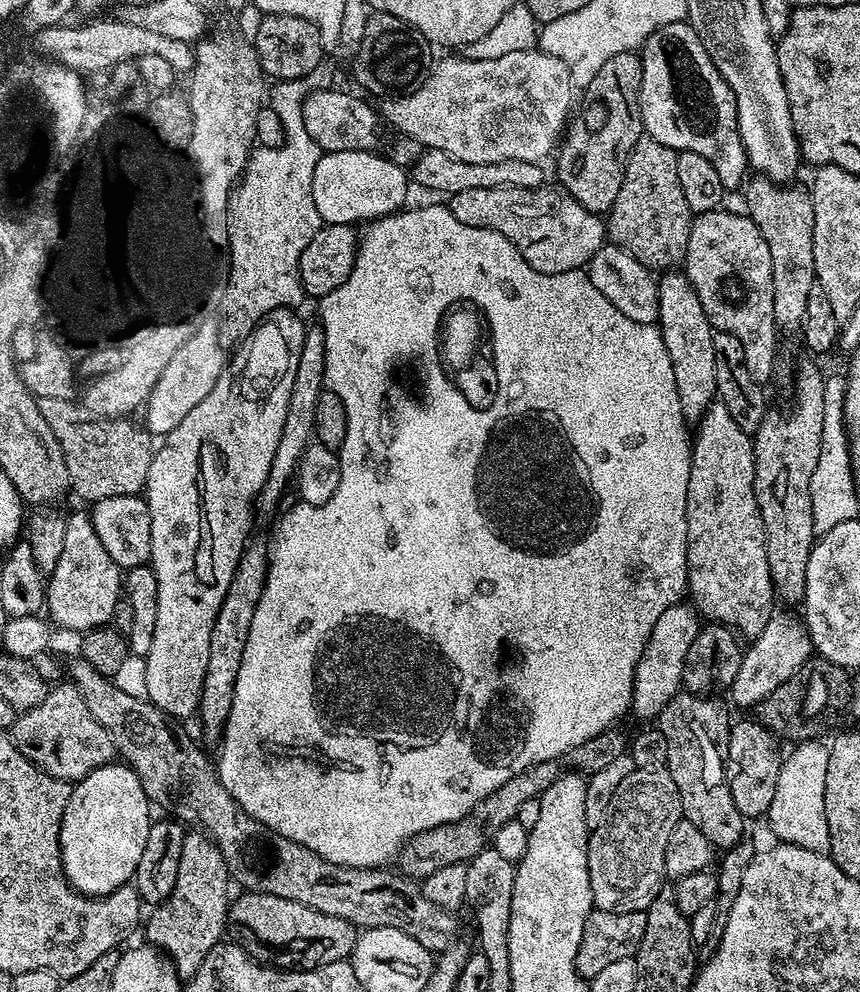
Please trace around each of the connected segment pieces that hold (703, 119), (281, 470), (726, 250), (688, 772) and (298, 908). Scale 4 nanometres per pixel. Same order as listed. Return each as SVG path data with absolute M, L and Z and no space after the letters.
M667 24L654 30L645 38L638 55L642 62L640 117L645 133L677 153L702 154L718 170L724 189L732 190L740 183L741 187L750 165L738 130L734 94L722 74L718 74L691 24Z
M318 326L305 331L304 344L300 347L298 370L294 374L294 390L290 390L290 406L286 414L286 426L282 426L282 438L278 438L278 450L274 450L274 462L270 462L270 474L262 486L260 495L256 497L255 507L264 516L268 516L276 508L276 503L284 494L284 487L289 487L300 455L314 440L314 409L318 407L318 398L324 383L324 332Z
M701 212L693 215L690 242L682 271L706 310L706 318L717 332L734 334L746 354L746 370L761 386L777 371L778 329L774 322L774 270L770 270L770 246L762 238L752 217L736 212Z
M681 690L661 711L658 727L666 734L666 771L674 778L674 786L678 786L678 794L684 811L683 819L689 820L712 844L713 849L727 850L745 839L744 824L746 818L734 806L734 798L730 798L730 786L726 771L726 753L728 750L728 729L730 719L728 712L719 704L719 699L711 696L697 696L695 692Z
M245 891L240 895L244 896L231 901L227 923L232 928L240 928L245 945L257 940L273 948L280 960L286 959L289 952L300 966L326 965L351 957L358 929L350 922L322 914L322 910L310 910L310 906L302 906L302 902L290 902L290 898L278 898L274 894Z

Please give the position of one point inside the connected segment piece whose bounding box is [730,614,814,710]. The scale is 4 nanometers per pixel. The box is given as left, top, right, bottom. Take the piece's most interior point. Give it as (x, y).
(785, 644)

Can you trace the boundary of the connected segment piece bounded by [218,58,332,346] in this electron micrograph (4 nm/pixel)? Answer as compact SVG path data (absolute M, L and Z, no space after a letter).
M325 58L318 62L318 66L314 66L314 70L308 77L302 80L281 80L273 83L270 88L270 107L278 114L281 119L281 126L284 130L284 144L277 148L263 148L257 147L255 151L248 157L248 162L244 167L243 175L236 180L232 191L228 198L228 216L224 219L224 226L226 229L226 241L228 240L228 256L226 252L226 260L228 258L232 265L226 268L226 283L224 286L224 298L220 302L220 311L218 313L218 331L220 333L220 342L225 346L235 346L249 336L252 329L264 319L265 316L271 312L277 312L279 308L286 308L289 310L295 309L296 303L300 299L305 299L306 293L304 285L300 283L300 259L302 258L302 250L306 250L306 246L310 246L310 238L314 238L314 234L318 234L318 230L322 227L322 221L318 214L318 206L314 206L314 166L318 166L320 157L322 155L318 142L314 142L314 138L310 138L306 134L306 122L302 120L302 106L306 102L306 98L313 92L313 90L325 87L329 83L328 80L332 76L331 59Z

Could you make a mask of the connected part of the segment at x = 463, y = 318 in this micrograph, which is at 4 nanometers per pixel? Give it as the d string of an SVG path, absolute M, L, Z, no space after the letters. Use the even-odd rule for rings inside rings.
M460 296L460 300L452 300L452 304L444 308L444 316L440 316L436 332L432 332L436 368L444 368L444 384L456 384L456 392L464 392L468 408L472 408L472 392L484 392L484 388L480 388L480 380L468 380L468 376L472 376L472 372L476 372L476 376L496 376L496 356L488 356L492 340L496 340L496 324L488 320L488 312L484 312L484 308L480 308L472 296ZM448 368L452 368L456 376L448 376ZM488 368L492 368L492 372L488 372Z

